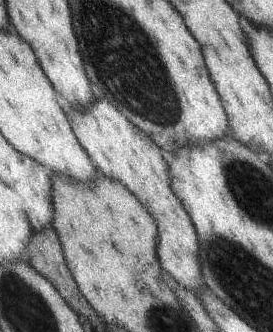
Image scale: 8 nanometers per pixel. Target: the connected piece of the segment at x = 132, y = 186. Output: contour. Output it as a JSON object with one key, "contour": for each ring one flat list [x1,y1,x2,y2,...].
{"contour":[[100,95,89,109,68,111,66,117,92,165,102,175,127,187,154,218,158,230,156,253,164,271,168,271,183,288,200,294,206,285,198,259,197,233,188,212,170,187,164,151]]}

